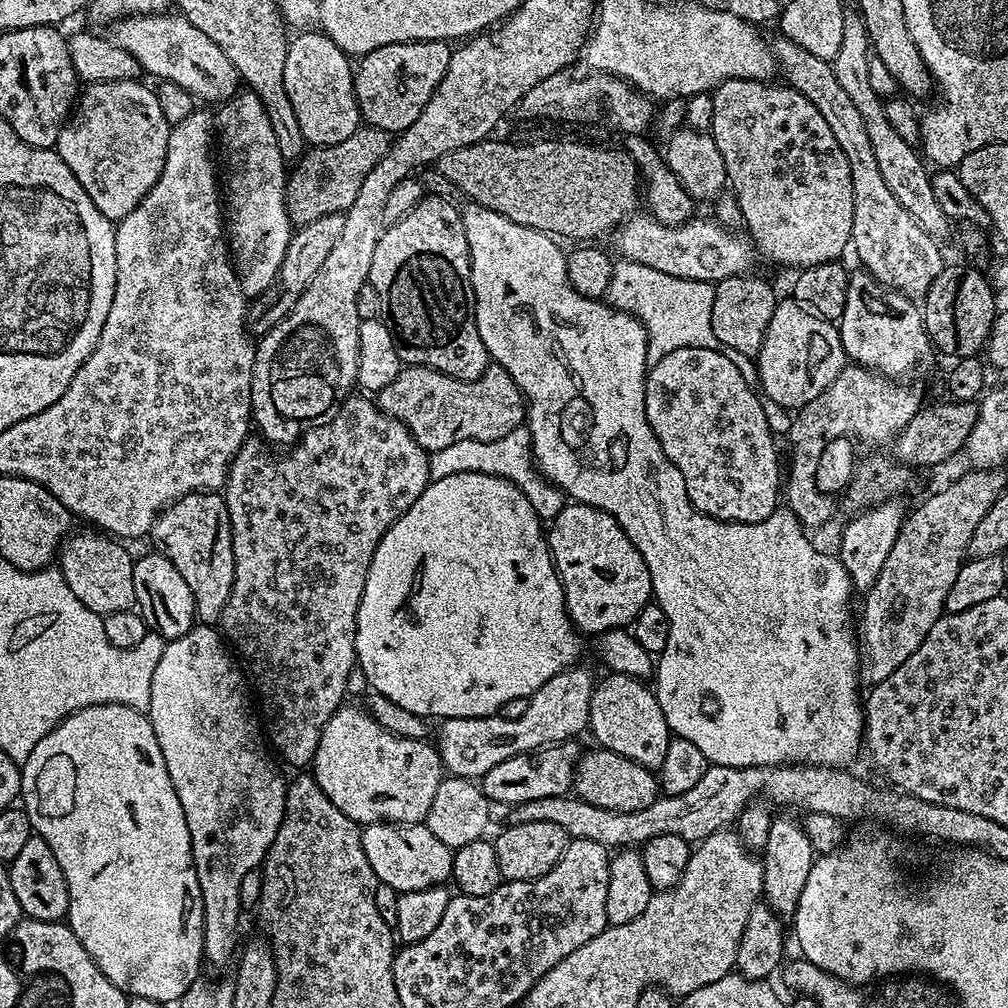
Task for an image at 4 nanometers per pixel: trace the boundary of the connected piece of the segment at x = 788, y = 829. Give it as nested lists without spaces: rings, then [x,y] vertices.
[[[773,815],[770,835],[766,837],[766,846],[762,853],[764,866],[763,903],[766,903],[781,918],[795,917],[798,910],[798,898],[810,878],[810,866],[817,858],[817,851],[812,847],[810,838],[801,821],[795,816]]]

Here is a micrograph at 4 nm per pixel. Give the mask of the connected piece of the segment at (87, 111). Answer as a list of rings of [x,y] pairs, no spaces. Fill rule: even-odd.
[[[127,80],[126,82],[102,82],[89,84],[79,93],[74,105],[74,111],[69,115],[68,123],[60,131],[60,137],[55,151],[74,170],[74,178],[82,182],[82,190],[90,194],[94,206],[102,210],[106,219],[118,222],[158,182],[162,174],[162,166],[166,162],[168,143],[172,133],[166,117],[158,106],[158,98],[151,87],[147,88],[140,80]]]

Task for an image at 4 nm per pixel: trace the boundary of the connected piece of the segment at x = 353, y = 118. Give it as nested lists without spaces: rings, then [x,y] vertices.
[[[304,30],[289,39],[284,85],[290,106],[294,106],[294,118],[298,118],[298,126],[309,145],[346,142],[361,127],[360,107],[354,94],[353,61],[323,32]]]

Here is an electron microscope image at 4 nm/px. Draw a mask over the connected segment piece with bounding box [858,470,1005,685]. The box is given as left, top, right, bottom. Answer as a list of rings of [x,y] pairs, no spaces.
[[[968,470],[965,476],[957,478],[953,484],[945,486],[941,492],[928,496],[916,509],[909,511],[904,518],[894,546],[890,546],[890,554],[882,566],[880,576],[874,586],[868,589],[864,600],[864,617],[859,617],[858,632],[862,637],[862,676],[869,685],[882,682],[882,678],[890,678],[918,646],[922,646],[922,638],[930,634],[930,626],[945,615],[944,603],[946,594],[950,594],[950,586],[954,586],[954,578],[958,578],[960,565],[966,559],[968,543],[978,522],[986,518],[986,510],[994,506],[996,499],[1005,491],[1004,480],[992,470]]]

